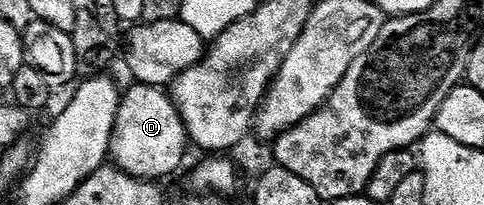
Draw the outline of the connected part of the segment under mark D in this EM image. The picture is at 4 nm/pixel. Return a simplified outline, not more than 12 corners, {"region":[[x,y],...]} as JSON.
{"region":[[163,87],[120,97],[108,147],[121,172],[163,181],[190,149]]}

